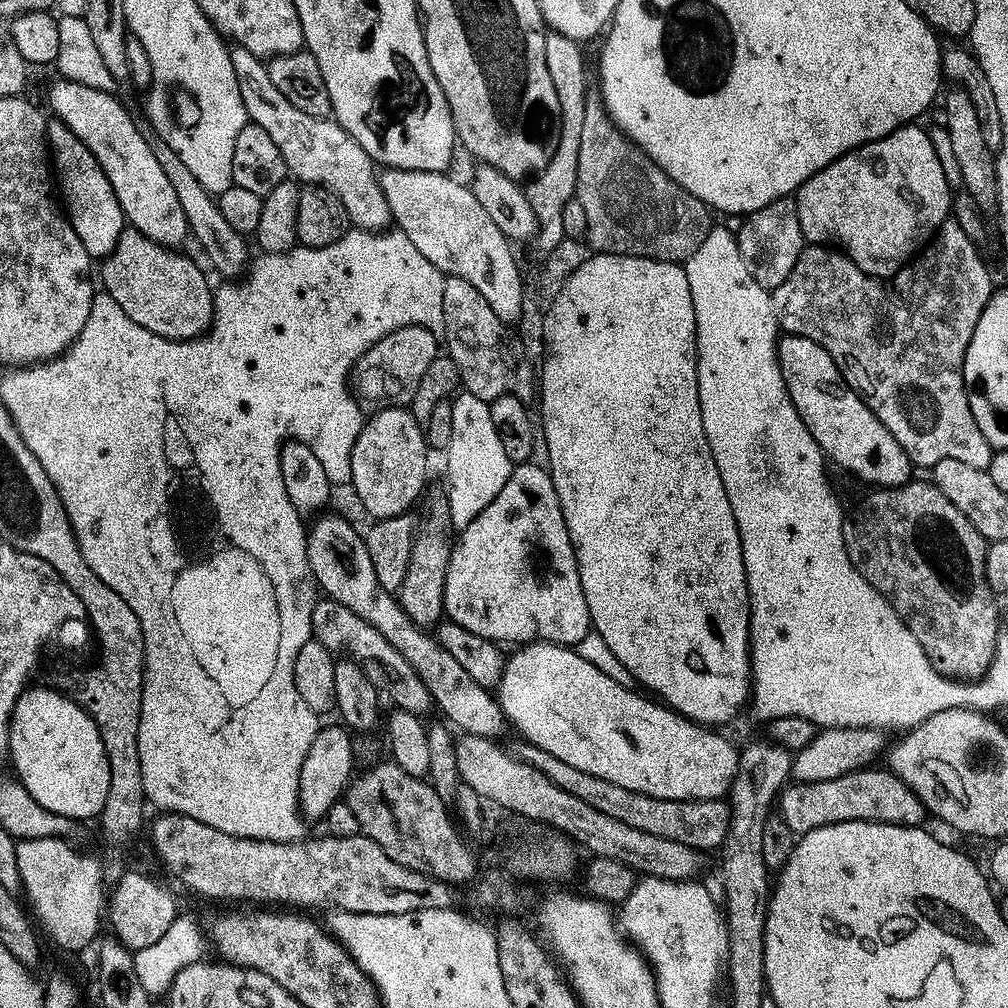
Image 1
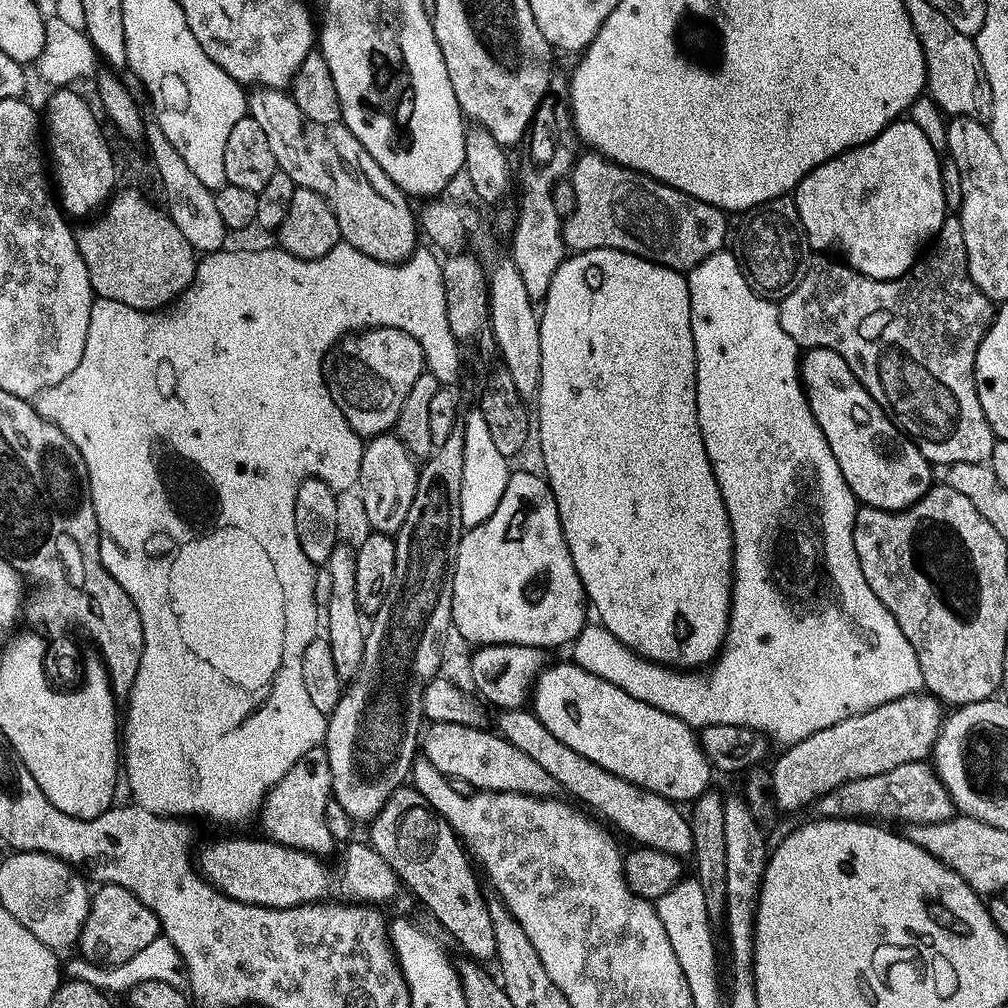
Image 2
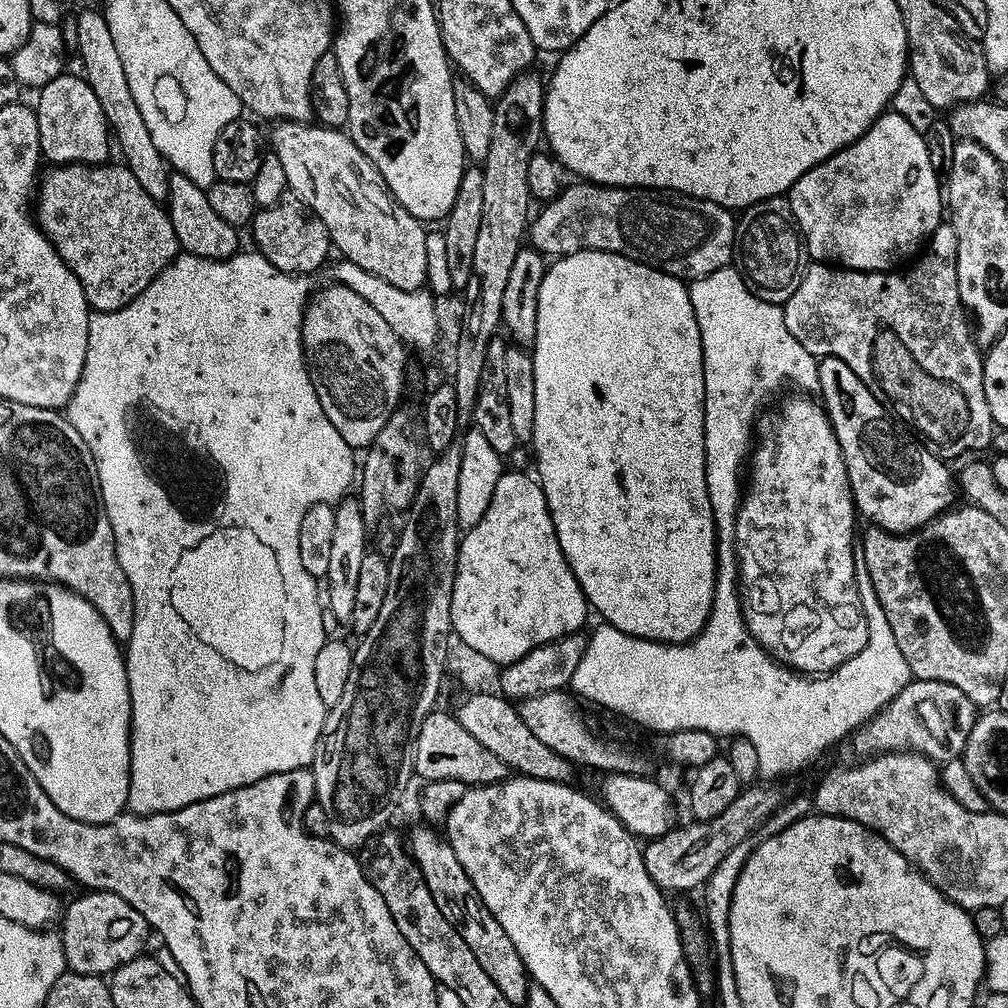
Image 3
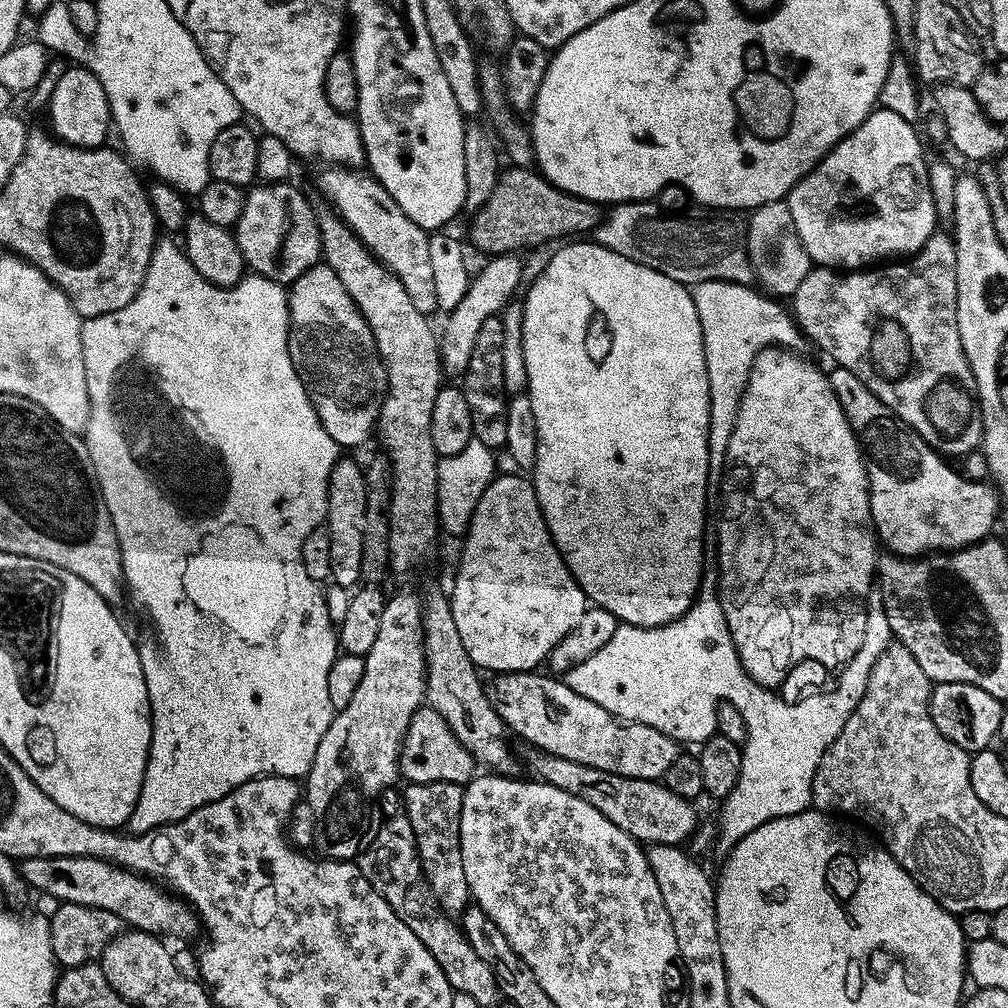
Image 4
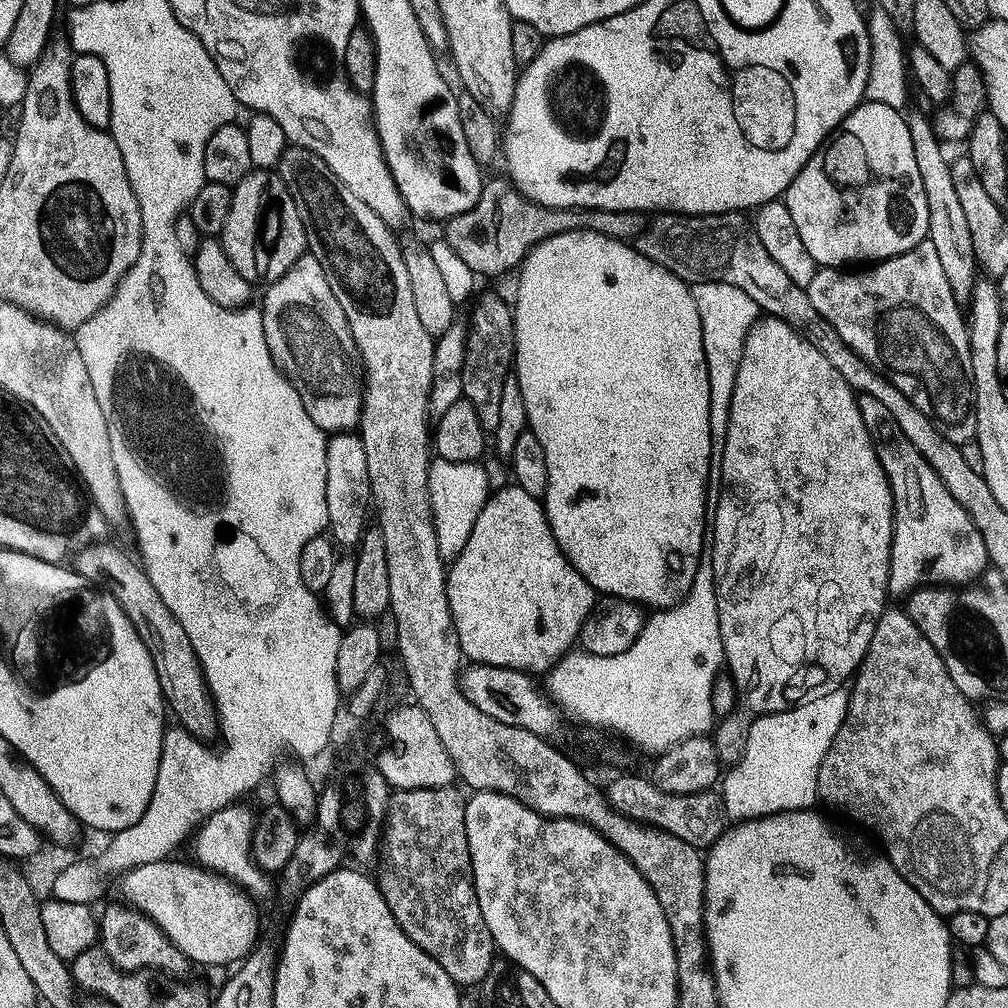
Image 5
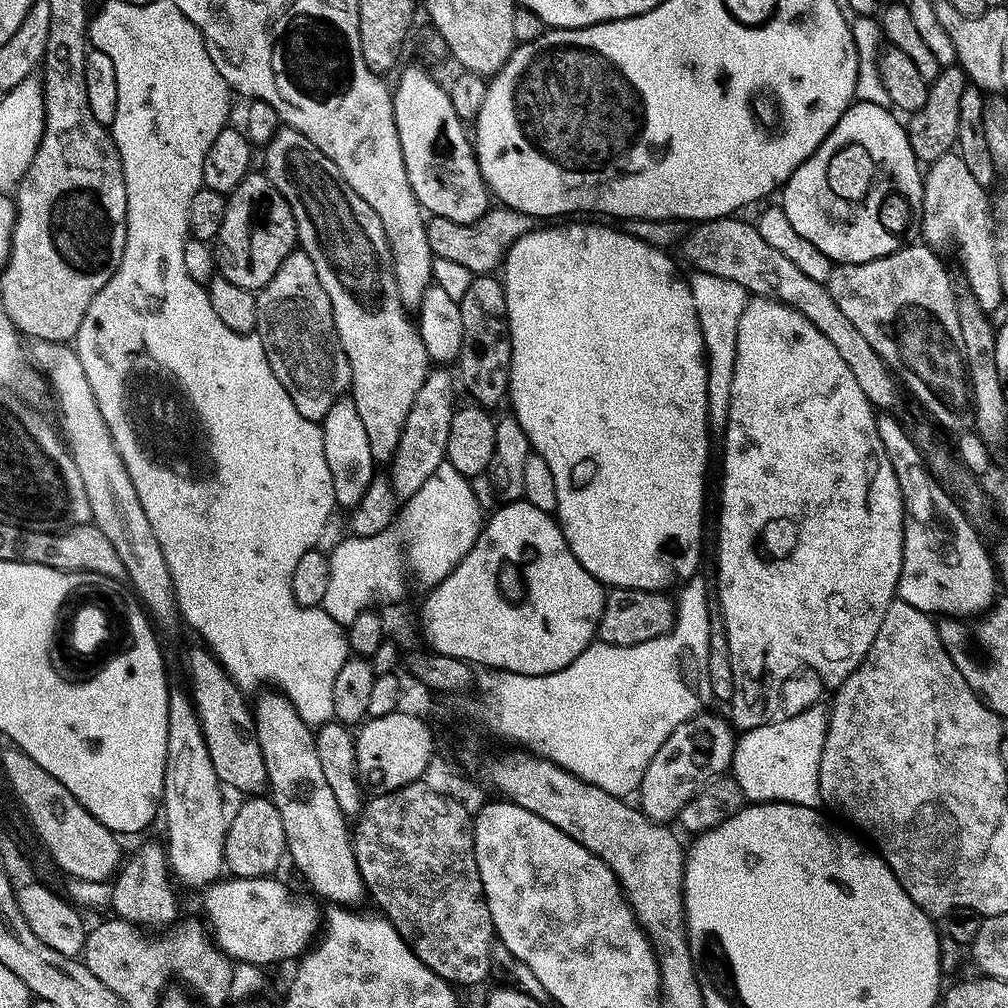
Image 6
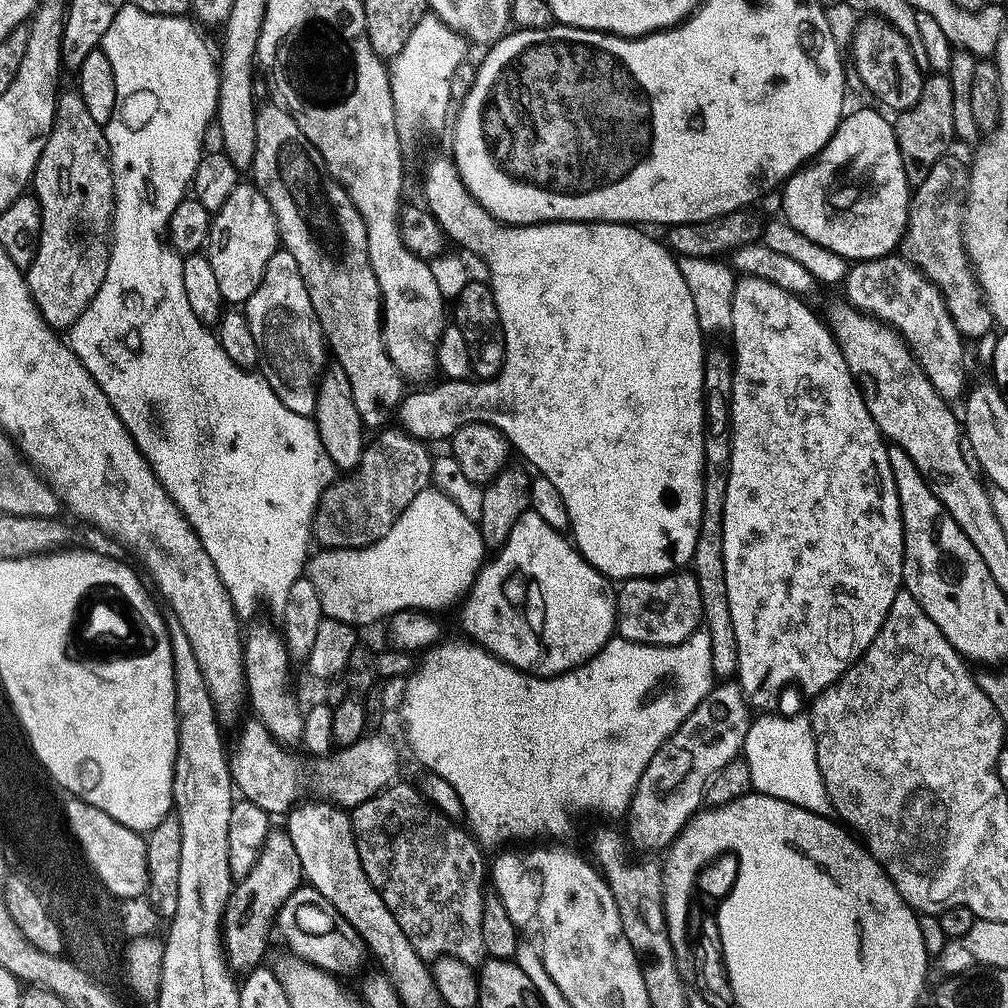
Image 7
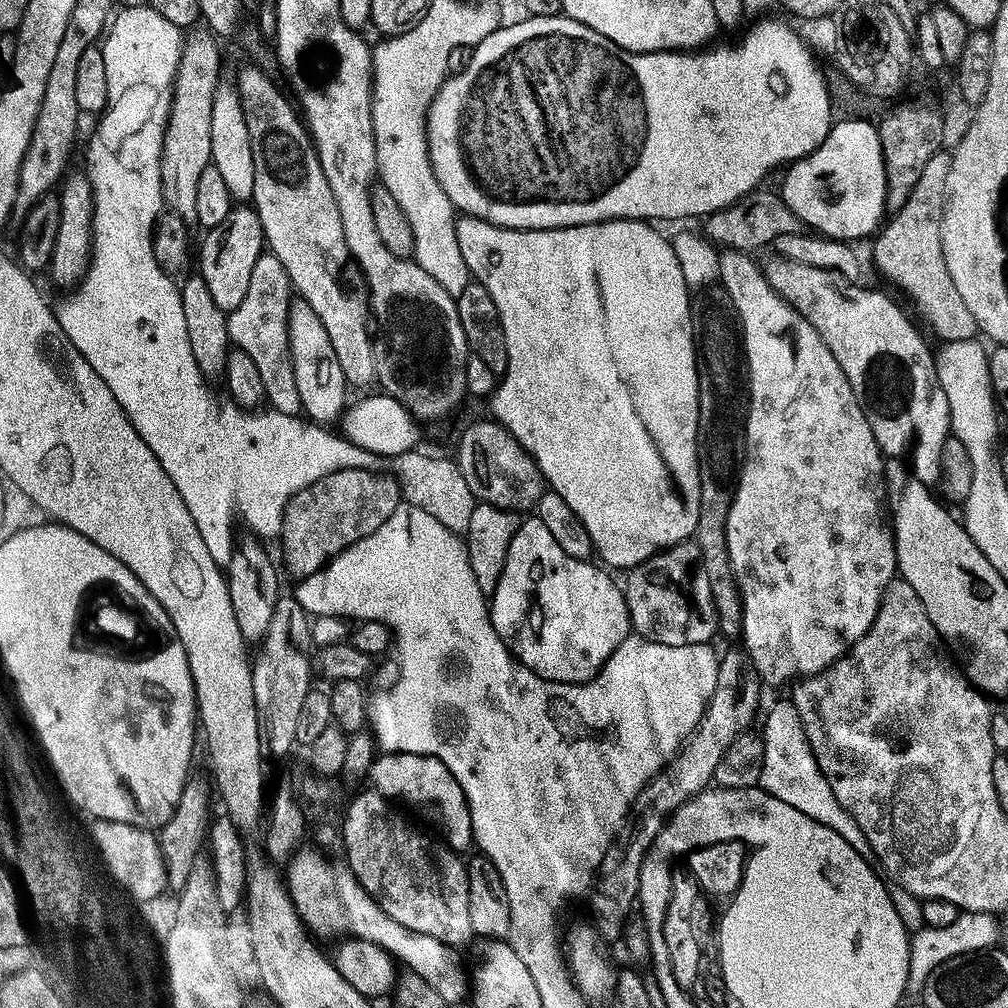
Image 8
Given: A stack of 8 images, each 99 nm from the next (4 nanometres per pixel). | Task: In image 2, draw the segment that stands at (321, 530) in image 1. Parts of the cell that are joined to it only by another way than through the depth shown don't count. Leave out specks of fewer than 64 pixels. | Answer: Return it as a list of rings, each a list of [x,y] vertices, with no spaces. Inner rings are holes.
[[[527,707],[510,708],[499,713],[500,728],[499,735],[505,740],[509,740],[522,754],[530,754],[550,778],[561,788],[569,792],[569,797],[575,798],[581,805],[589,804],[593,808],[593,813],[601,812],[605,816],[603,819],[617,833],[625,832],[630,839],[636,840],[637,845],[654,850],[669,852],[677,858],[684,858],[684,855],[691,855],[695,849],[692,836],[691,821],[687,815],[679,812],[677,805],[664,796],[656,792],[648,792],[645,788],[639,788],[638,785],[624,780],[620,776],[610,774],[602,766],[590,762],[582,754],[570,750],[564,742],[558,742],[546,726],[536,716],[535,711]],[[572,795],[572,796],[571,796]],[[580,800],[581,801],[580,801]],[[584,803],[584,804],[583,804]],[[596,811],[596,812],[595,812]],[[608,820],[609,821],[608,821]],[[612,824],[613,825],[612,825]],[[616,828],[617,829],[616,829]],[[620,831],[620,832],[619,832]]]

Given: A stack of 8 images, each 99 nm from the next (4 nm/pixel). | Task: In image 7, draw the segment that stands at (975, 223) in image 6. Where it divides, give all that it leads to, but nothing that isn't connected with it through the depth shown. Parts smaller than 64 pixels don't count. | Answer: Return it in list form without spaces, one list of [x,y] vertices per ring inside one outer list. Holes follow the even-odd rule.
[[[945,154],[938,162],[934,162],[934,166],[930,166],[930,174],[926,174],[924,181],[915,185],[912,204],[908,208],[908,228],[904,231],[902,255],[940,287],[940,293],[944,295],[946,306],[954,318],[954,326],[961,337],[971,341],[970,339],[976,340],[979,336],[986,335],[991,328],[994,328],[994,321],[984,300],[984,292],[976,283],[976,273],[972,271],[968,251],[964,249],[964,209],[968,191],[968,168],[965,161],[963,164],[958,157],[952,155]]]

